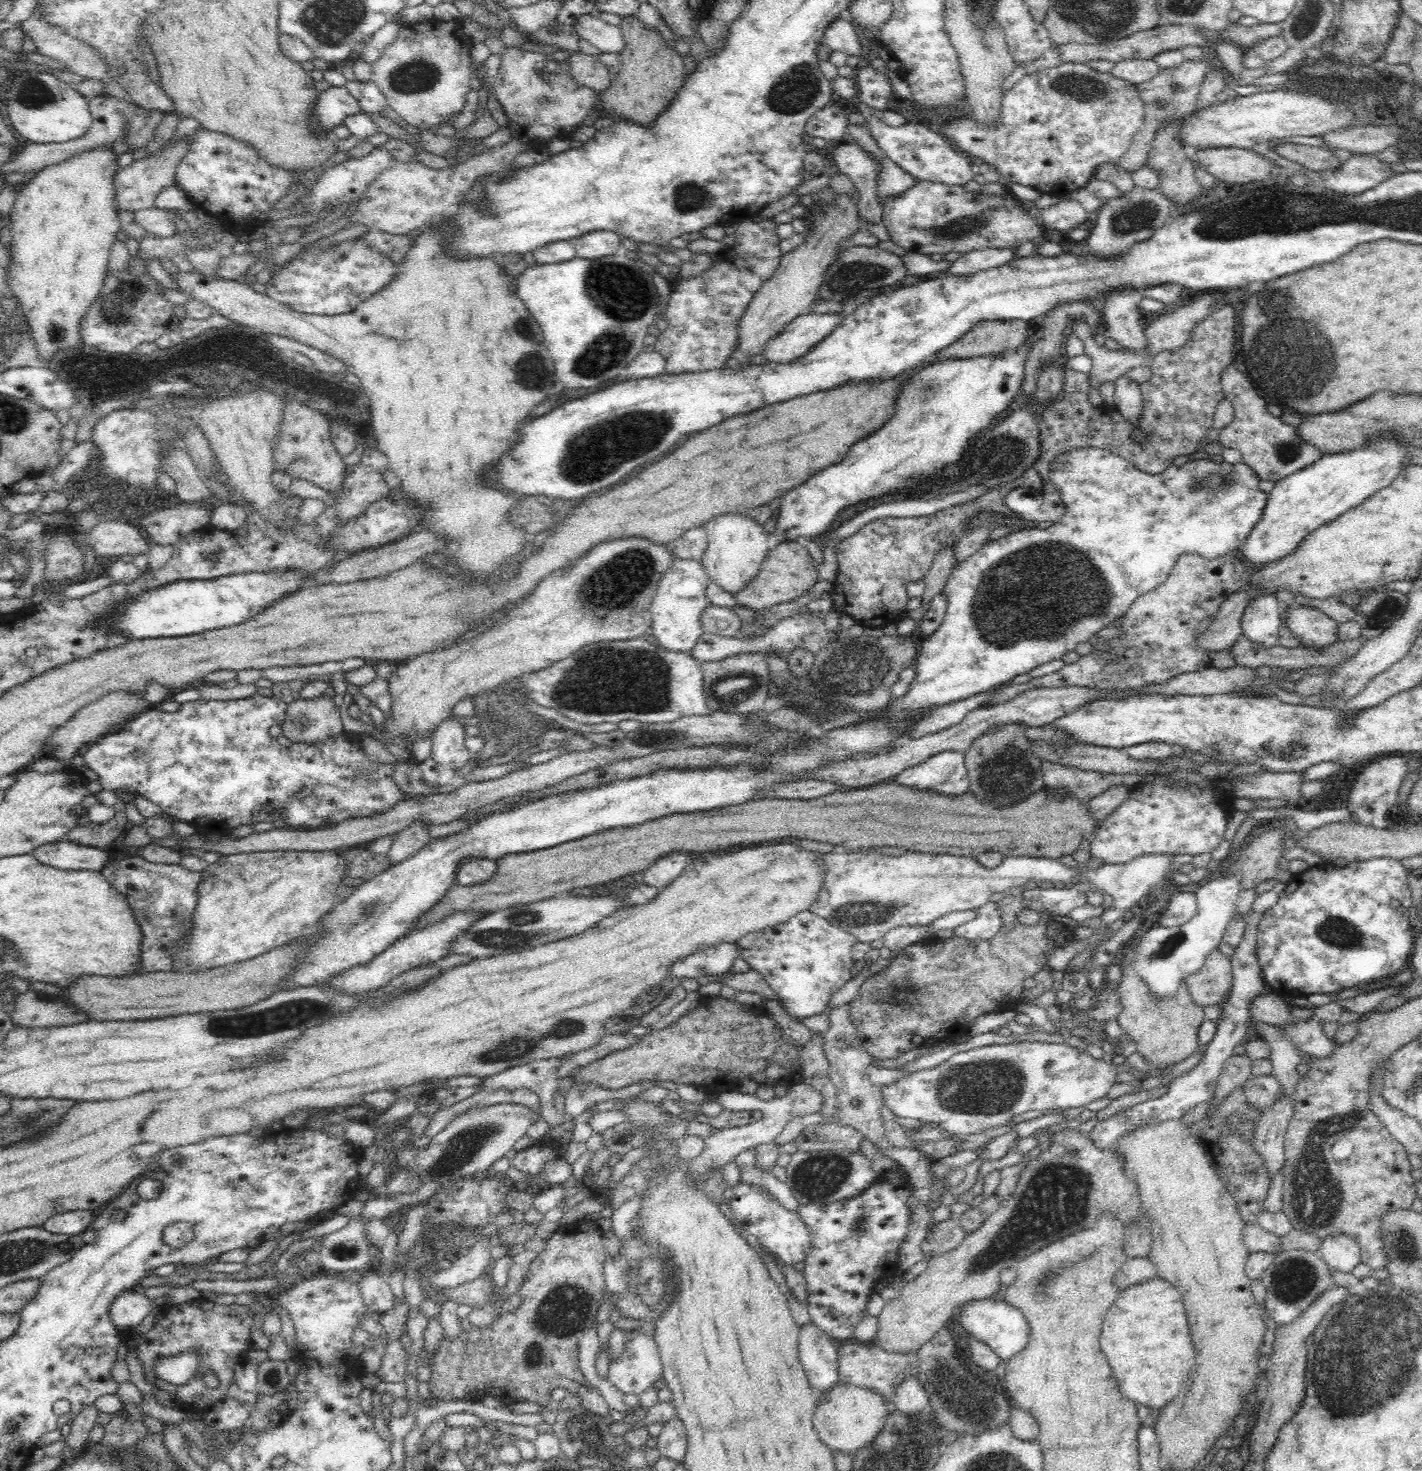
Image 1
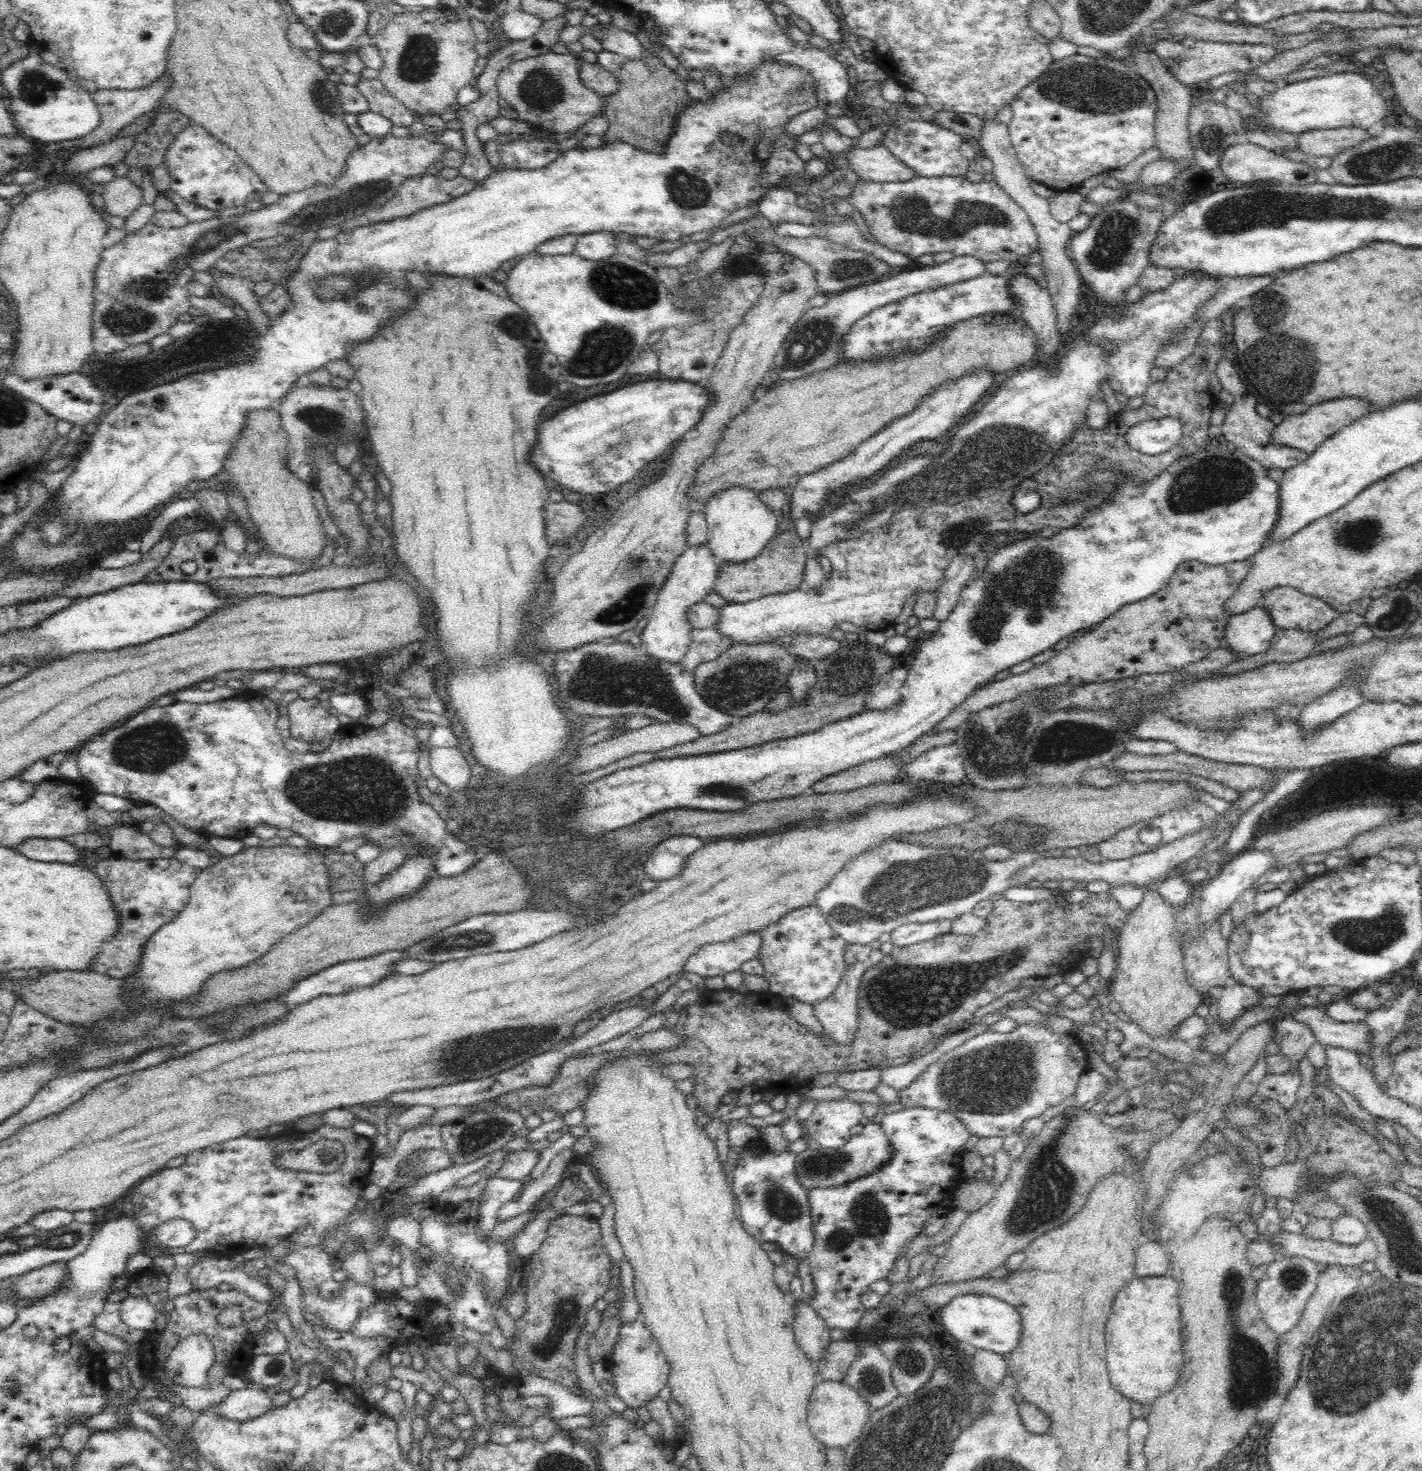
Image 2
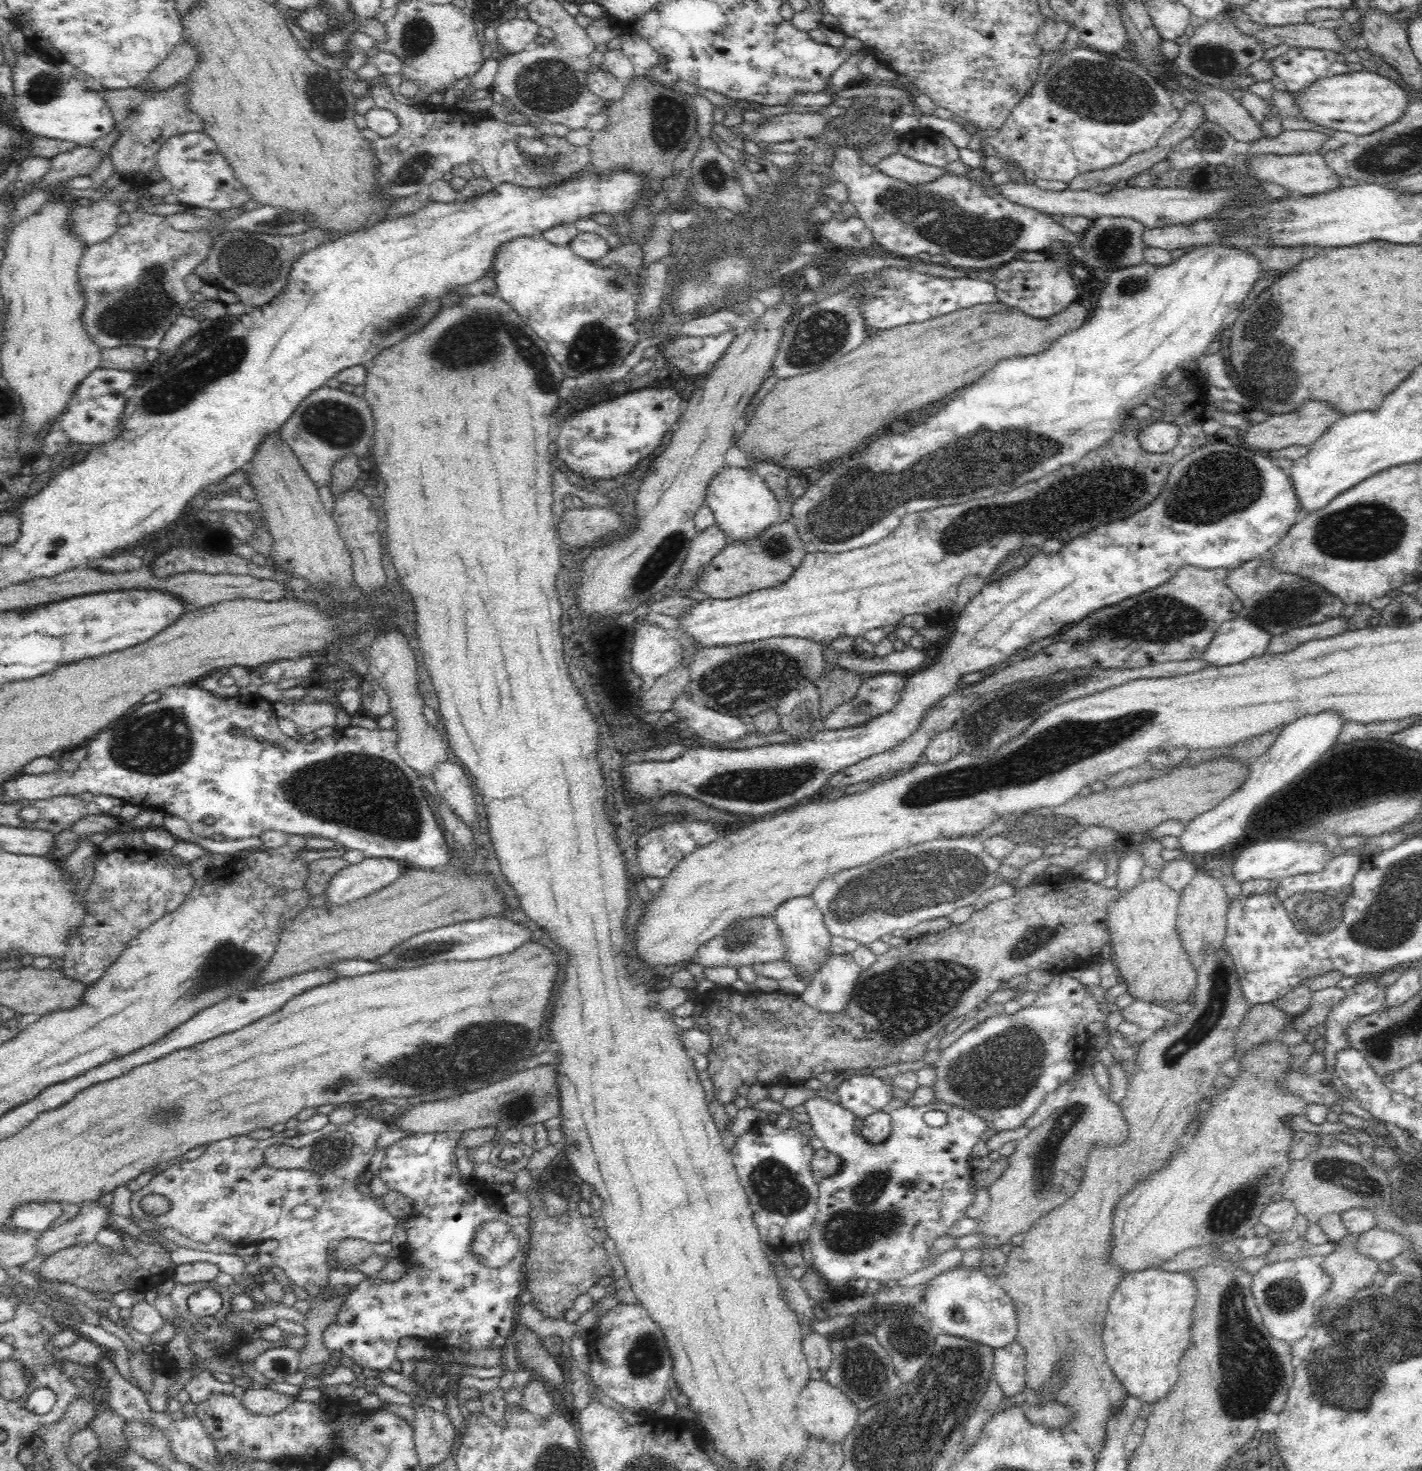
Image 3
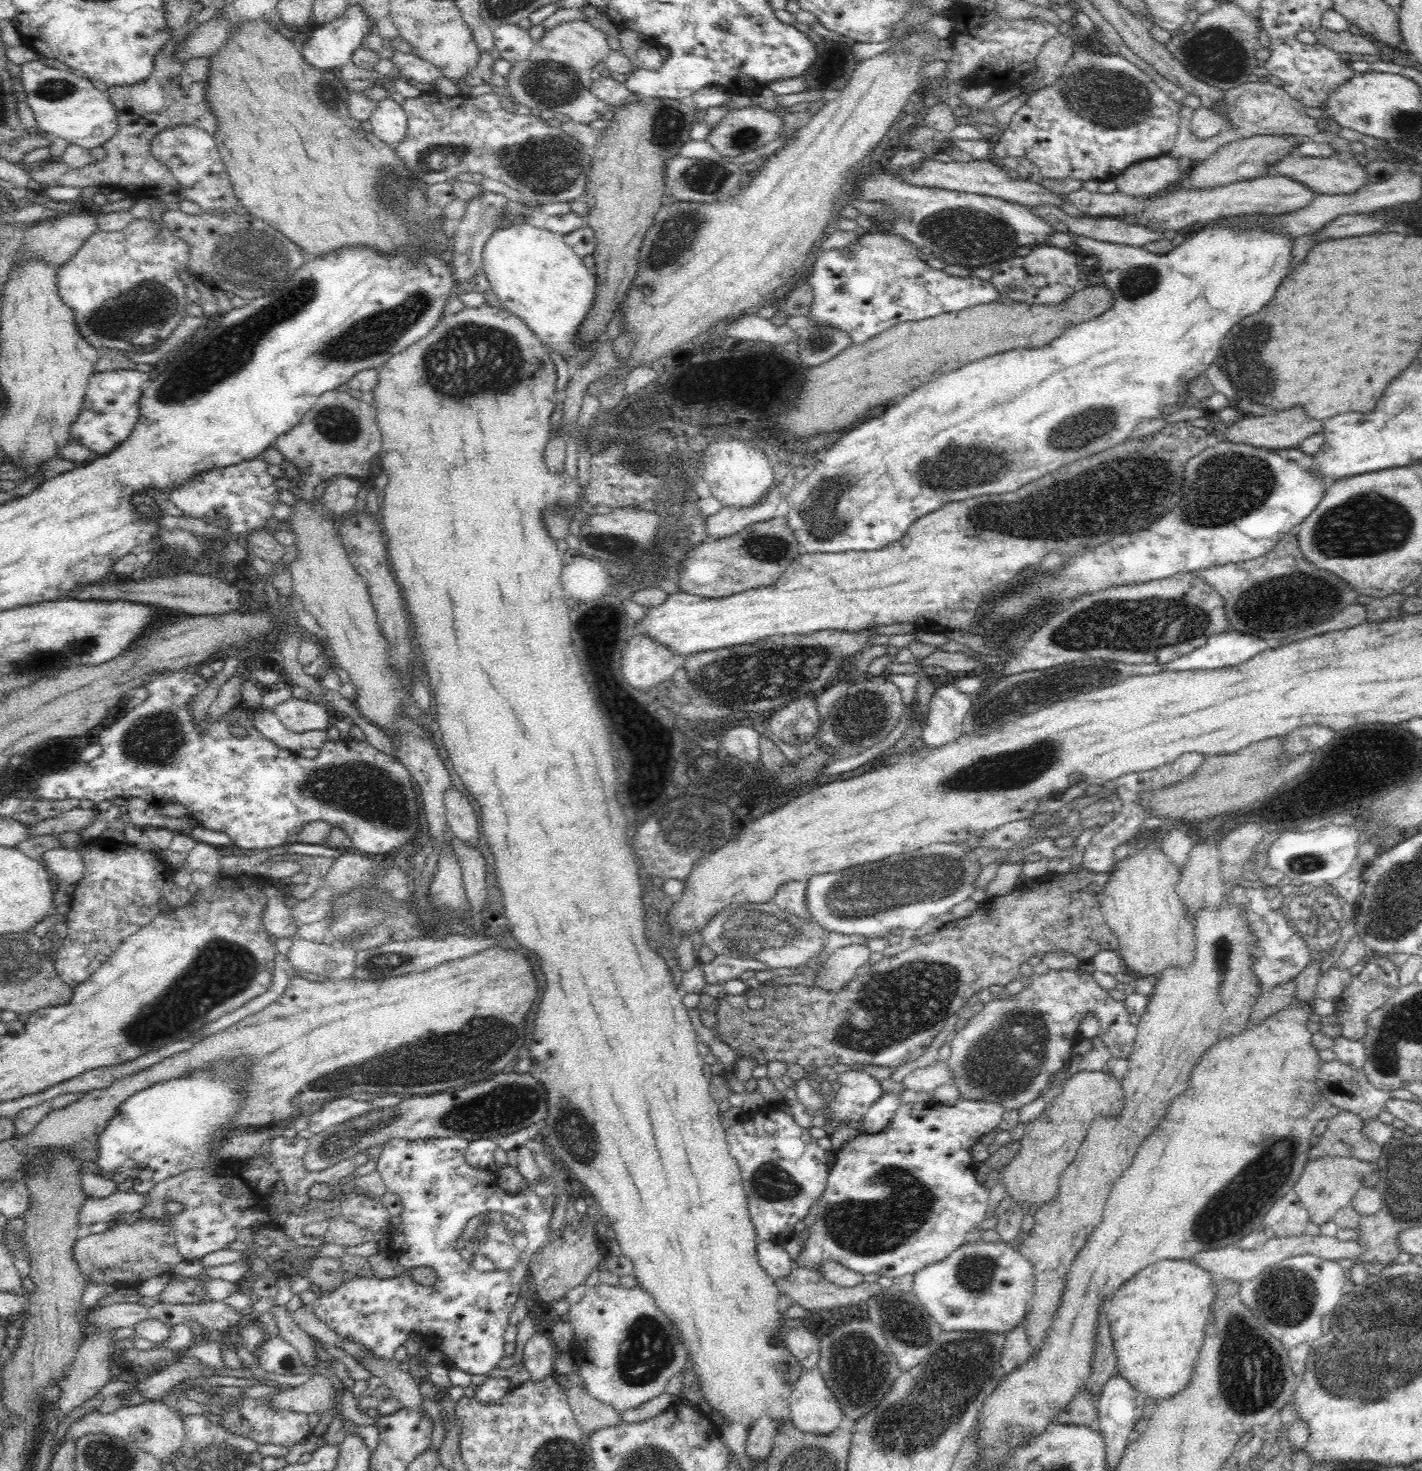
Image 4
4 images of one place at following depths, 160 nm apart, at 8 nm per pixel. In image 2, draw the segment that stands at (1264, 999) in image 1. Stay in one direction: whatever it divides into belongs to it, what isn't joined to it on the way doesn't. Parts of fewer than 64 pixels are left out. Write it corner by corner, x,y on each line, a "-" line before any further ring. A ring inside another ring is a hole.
1322,1006
1300,1007
1289,1016
1310,1026
1316,1042
1344,1048
1370,1058
1372,1029
1366,1023
1336,1022
1322,1011

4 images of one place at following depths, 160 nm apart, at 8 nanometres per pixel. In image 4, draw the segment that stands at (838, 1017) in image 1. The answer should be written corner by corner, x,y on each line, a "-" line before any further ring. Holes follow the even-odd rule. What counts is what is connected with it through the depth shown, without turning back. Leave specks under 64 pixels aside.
851,943
836,949
827,959
824,969
815,976
819,988
840,990
856,976
856,970
868,959
873,952
867,944

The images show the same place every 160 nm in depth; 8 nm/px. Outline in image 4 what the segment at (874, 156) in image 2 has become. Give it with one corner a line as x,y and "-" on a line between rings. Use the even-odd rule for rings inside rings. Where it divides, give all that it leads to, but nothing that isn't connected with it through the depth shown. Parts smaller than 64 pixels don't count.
932,158
918,172
912,172
908,167
904,167
900,177
904,182
916,186
933,186
934,188
943,188
944,190
992,196
1010,203
1026,205
1026,207
1029,205
1030,207
1036,207
1037,205
1060,207
1063,203
1063,196
1061,194
1054,194
1036,182
1030,182
1022,178
1012,179
1008,176
1008,169
996,165
996,161
993,158
982,161
973,159
970,162
952,161
948,163
935,161
-
1277,173
1214,188
1174,190
1160,198
1155,195
1127,196
1116,190
1111,194
1099,191
1093,193
1082,188
1067,195
1070,202
1082,212
1082,216
1123,218
1125,215
1134,215
1138,218
1138,224
1156,232
1179,231
1193,222
1210,223
1222,216
1236,214
1279,215
1298,212
1310,206
1316,200
1316,196
1320,196
1301,182

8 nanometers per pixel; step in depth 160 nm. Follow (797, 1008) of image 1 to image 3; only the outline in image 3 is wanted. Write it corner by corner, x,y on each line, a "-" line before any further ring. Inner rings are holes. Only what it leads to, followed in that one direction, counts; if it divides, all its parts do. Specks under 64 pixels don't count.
802,896
788,899
780,904
773,915
787,948
785,959
795,966
797,975
808,983
810,976
826,962
828,956
832,955
828,951
828,942
830,942
831,934
826,929
822,911
816,907
815,900
811,896

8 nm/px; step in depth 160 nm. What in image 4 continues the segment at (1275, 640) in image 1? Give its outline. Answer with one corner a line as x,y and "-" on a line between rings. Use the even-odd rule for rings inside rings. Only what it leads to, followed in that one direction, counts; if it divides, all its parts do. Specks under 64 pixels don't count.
1238,631
1210,635
1206,644
1188,654
1160,664
1166,671
1214,670
1233,667
1266,650
1270,643

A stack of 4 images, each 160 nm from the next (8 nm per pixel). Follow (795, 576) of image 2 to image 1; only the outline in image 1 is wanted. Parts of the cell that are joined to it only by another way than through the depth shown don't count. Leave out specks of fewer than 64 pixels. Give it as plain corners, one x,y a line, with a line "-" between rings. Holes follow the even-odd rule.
782,542
769,550
755,578
752,578
738,593
732,593
737,605
752,611
768,611
779,603
788,603
798,599
803,593
812,589
817,582
816,563
807,549
798,542

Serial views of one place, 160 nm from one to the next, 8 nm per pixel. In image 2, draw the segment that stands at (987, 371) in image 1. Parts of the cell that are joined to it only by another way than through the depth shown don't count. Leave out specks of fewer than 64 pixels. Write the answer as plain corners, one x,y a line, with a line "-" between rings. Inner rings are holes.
974,372
966,374
964,378
952,380
939,386
938,390
931,395
925,396
918,408
900,418
892,420
882,430
879,430
874,436
859,444
854,452
845,456
842,460
829,464
823,469
817,470
809,475
799,478
792,487
792,502
790,504
791,515
794,521
800,516
814,516
818,514
818,508
826,502
826,496
838,488
852,486
858,480
877,476
886,469
890,460
906,452
914,442
918,440
940,440
942,436
948,434
958,422
964,420
974,408
976,402
980,402
986,394
992,392
994,386
994,374
992,372

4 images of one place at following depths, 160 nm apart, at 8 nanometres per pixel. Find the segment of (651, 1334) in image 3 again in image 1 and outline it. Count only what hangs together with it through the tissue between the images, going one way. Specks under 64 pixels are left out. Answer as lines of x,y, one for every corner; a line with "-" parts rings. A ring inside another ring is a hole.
643,1330
624,1333
624,1348
620,1358
611,1360
607,1379
622,1394
640,1396
663,1377
663,1364
658,1345

